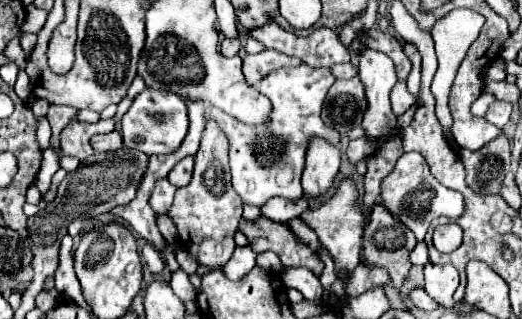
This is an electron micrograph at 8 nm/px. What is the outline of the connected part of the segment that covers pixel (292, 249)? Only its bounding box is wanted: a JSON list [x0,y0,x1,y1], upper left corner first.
[240,217,324,277]

